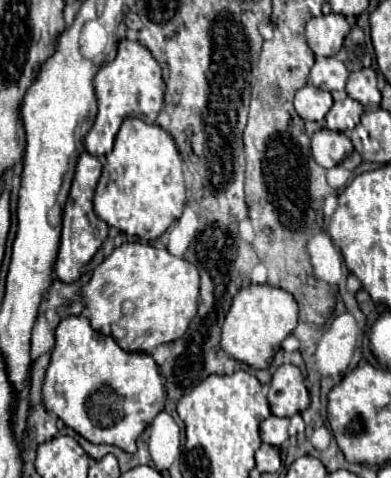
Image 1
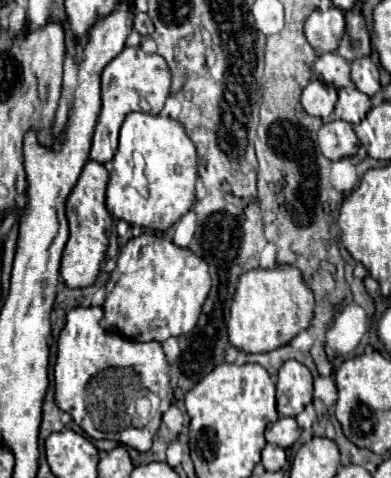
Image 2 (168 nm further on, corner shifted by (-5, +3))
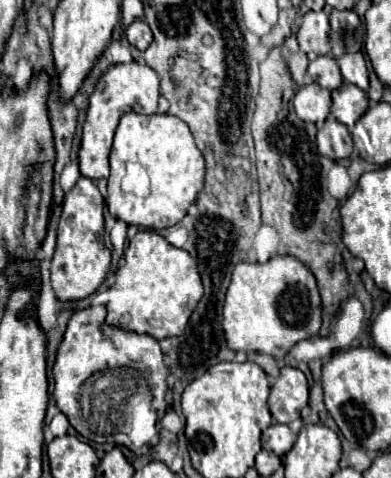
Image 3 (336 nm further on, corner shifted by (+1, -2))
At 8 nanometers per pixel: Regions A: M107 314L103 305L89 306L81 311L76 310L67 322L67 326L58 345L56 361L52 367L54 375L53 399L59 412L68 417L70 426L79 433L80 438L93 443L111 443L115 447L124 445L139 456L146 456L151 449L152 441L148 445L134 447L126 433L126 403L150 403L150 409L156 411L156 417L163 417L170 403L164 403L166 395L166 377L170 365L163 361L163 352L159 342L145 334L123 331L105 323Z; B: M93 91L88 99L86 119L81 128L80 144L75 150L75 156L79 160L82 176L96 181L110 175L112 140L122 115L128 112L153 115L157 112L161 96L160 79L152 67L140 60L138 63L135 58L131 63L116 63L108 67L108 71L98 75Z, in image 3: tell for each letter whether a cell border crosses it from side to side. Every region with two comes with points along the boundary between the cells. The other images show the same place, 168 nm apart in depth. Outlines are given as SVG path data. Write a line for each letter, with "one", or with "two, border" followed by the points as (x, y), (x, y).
A: one
B: one

